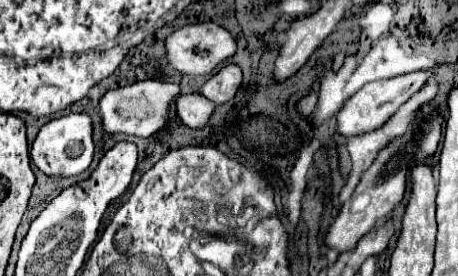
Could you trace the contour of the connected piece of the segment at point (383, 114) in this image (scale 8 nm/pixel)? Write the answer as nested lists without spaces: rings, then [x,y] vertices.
[[[413,71],[413,73],[405,73],[399,77],[391,77],[391,79],[383,79],[383,81],[371,81],[365,87],[361,87],[347,103],[345,107],[339,111],[337,115],[337,131],[341,135],[363,135],[369,131],[379,129],[381,125],[385,125],[385,121],[411,97],[415,95],[431,77],[431,71]]]

